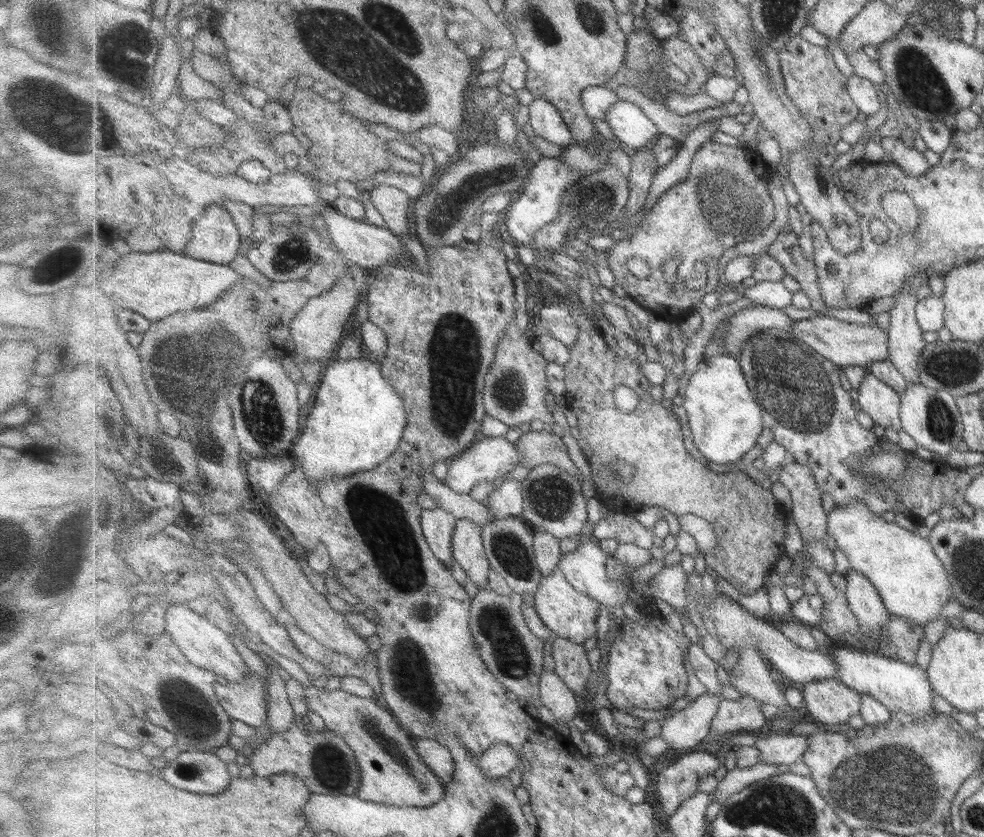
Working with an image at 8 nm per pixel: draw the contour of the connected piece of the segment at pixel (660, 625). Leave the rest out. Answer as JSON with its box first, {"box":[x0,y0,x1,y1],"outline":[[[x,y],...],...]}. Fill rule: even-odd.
{"box":[606,612,693,712],"outline":[[[647,612],[639,621],[624,619],[614,643],[611,645],[607,672],[606,697],[613,707],[624,712],[633,708],[643,710],[667,709],[678,698],[687,696],[687,666],[685,657],[693,645],[691,638],[673,630],[665,620],[655,620]]]}

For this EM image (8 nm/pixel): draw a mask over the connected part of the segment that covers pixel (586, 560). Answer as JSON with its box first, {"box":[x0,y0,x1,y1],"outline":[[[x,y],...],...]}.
{"box":[557,535,631,610],"outline":[[[589,535],[589,539],[574,553],[562,553],[557,567],[575,590],[614,610],[615,606],[621,607],[629,599],[631,592],[627,595],[621,591],[617,581],[608,574],[606,564],[609,557],[594,537]]]}

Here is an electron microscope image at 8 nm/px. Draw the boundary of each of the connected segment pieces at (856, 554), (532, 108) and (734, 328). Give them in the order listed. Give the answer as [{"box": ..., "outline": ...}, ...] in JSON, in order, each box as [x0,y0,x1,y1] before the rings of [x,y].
[{"box":[828,499,954,626],"outline":[[[860,499],[851,501],[847,506],[835,506],[828,512],[828,534],[848,559],[851,569],[866,576],[877,587],[884,605],[894,617],[905,618],[923,626],[939,618],[941,608],[947,600],[954,600],[950,573],[942,559],[935,554],[930,539],[921,538],[921,535],[899,526],[897,522],[887,522]]]},{"box":[527,99,575,148],"outline":[[[534,99],[529,104],[527,130],[559,147],[567,148],[575,143],[561,111],[545,99]]]},{"box":[724,306,796,359],"outline":[[[766,306],[749,307],[734,314],[724,334],[724,354],[736,359],[742,354],[743,344],[752,338],[752,335],[765,329],[789,331],[796,322],[783,310]]]}]

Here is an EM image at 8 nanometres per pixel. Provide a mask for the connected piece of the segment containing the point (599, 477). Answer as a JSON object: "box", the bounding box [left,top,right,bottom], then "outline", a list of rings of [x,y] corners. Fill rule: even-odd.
{"box":[564,305,788,595],"outline":[[[571,305],[572,315],[580,324],[580,338],[576,346],[571,349],[570,361],[564,367],[565,386],[567,392],[579,392],[578,406],[573,404],[572,411],[578,416],[580,439],[577,441],[586,460],[590,464],[597,490],[601,492],[605,504],[611,510],[624,510],[624,512],[637,512],[643,506],[665,507],[671,509],[680,517],[693,515],[706,518],[715,525],[716,533],[720,538],[718,548],[704,550],[707,566],[715,570],[716,574],[730,583],[739,593],[750,595],[764,587],[765,578],[769,570],[775,566],[779,558],[785,556],[785,520],[783,516],[788,513],[773,497],[770,490],[765,490],[754,482],[753,479],[737,470],[735,473],[719,473],[709,470],[701,462],[697,462],[685,448],[683,442],[683,430],[675,408],[671,408],[664,401],[655,400],[651,396],[651,382],[643,372],[642,365],[637,359],[621,358],[615,351],[609,348],[602,329],[593,324],[582,314],[582,310]],[[625,385],[633,389],[639,396],[638,405],[630,413],[623,413],[615,407],[615,386]],[[616,460],[624,460],[632,464],[637,470],[634,486],[625,484],[612,469]]]}

